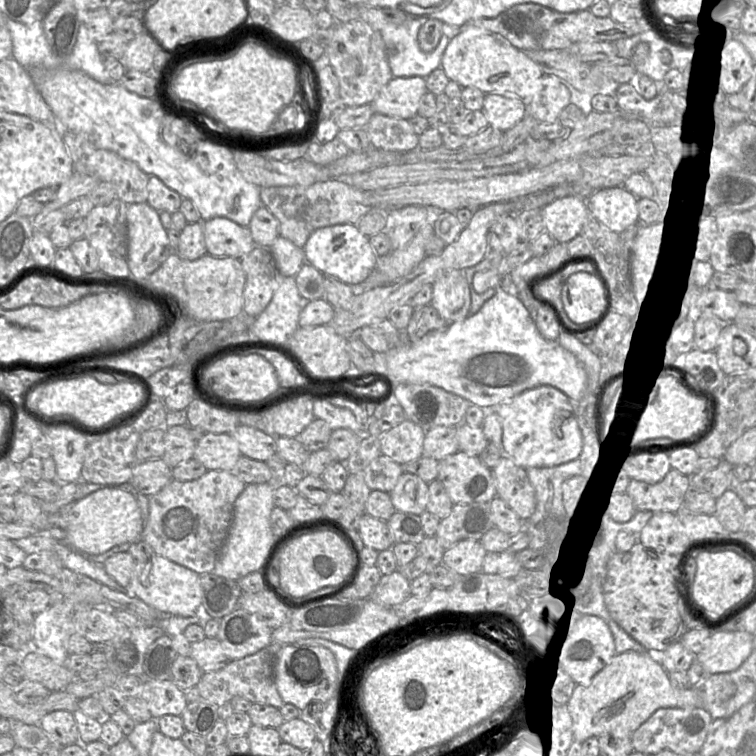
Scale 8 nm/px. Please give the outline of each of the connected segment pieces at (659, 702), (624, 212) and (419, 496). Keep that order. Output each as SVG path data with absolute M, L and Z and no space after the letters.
M648 651L617 654L589 682L578 684L567 702L573 721L573 738L580 743L603 734L631 737L660 708L702 707L698 688L676 686L668 671Z
M623 186L600 188L585 200L589 214L610 231L622 232L639 224L638 198Z
M402 473L395 487L390 492L395 510L417 515L426 511L428 484L416 475Z

